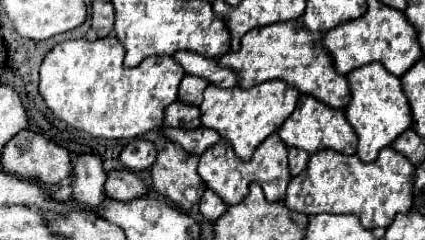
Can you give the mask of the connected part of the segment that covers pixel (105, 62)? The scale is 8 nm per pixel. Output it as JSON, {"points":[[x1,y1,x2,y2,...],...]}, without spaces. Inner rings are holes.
{"points":[[113,34,95,42,65,40,57,44,41,64,39,92,45,98,45,104,63,122,97,138,137,138,153,128,163,126,165,108,177,100,179,82,185,76,183,68,173,60,173,56,149,56,149,60,143,60,139,66,125,68,123,56,125,48]]}

